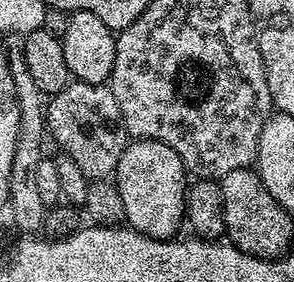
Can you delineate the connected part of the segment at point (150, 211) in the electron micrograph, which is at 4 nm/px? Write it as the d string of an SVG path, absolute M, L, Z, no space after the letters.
M130 140L121 153L115 170L115 184L123 198L123 211L128 228L160 241L176 238L177 228L186 220L185 177L187 178L185 165L179 155L171 151L171 147L158 141Z

